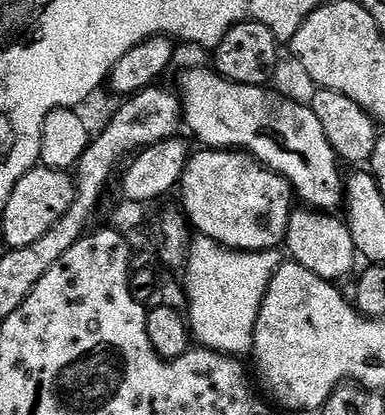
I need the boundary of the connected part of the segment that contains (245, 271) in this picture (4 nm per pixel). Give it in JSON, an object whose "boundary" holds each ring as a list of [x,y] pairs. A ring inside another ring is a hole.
{"boundary":[[[202,235],[192,240],[181,276],[183,289],[187,292],[187,309],[191,312],[189,332],[196,342],[210,343],[213,352],[226,353],[236,359],[242,358],[242,353],[252,352],[251,340],[255,336],[261,303],[273,272],[272,266],[267,266],[270,257],[273,257],[270,249],[260,253],[243,253],[240,249],[227,249]],[[234,337],[240,337],[243,341],[231,341]]]}

